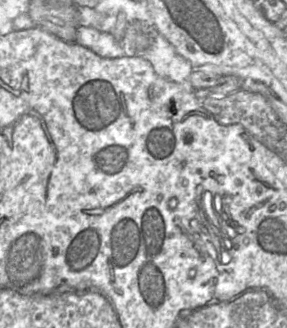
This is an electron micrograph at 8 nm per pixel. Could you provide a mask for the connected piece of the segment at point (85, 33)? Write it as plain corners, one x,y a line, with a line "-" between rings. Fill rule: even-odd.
79,26
75,42
103,58
125,56
121,43
110,32
102,32
93,27

